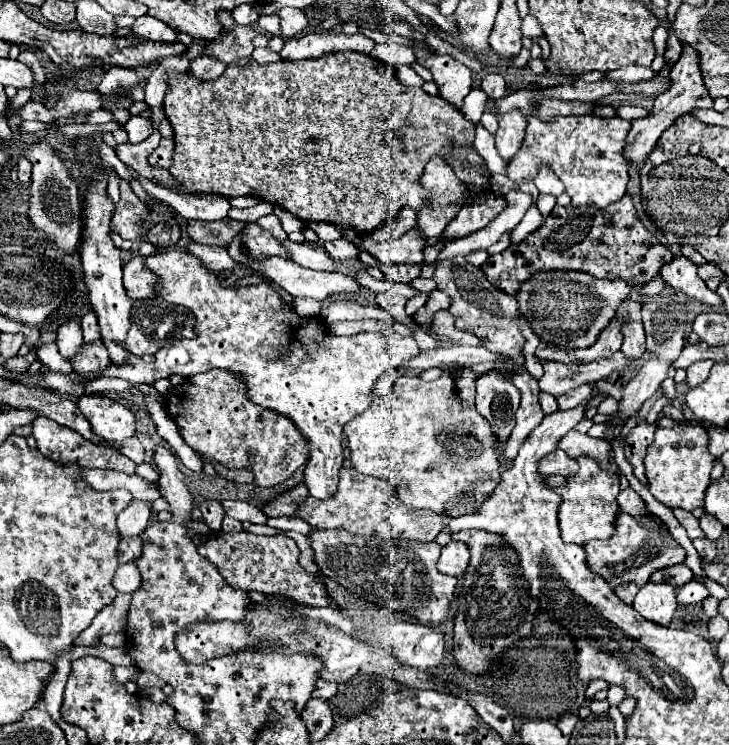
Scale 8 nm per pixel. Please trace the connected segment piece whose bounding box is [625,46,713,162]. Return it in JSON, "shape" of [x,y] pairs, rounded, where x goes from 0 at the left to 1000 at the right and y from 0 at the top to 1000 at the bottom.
{"shape":[[[937,62],[937,72],[934,72],[931,83],[920,91],[918,107],[920,107],[918,121],[912,121],[907,129],[898,132],[896,148],[885,158],[866,164],[866,177],[863,177],[860,196],[857,196],[857,209],[866,217],[885,215],[888,207],[898,199],[901,188],[907,185],[909,174],[918,172],[929,158],[934,158],[945,148],[953,148],[953,145],[978,145],[978,134],[975,134],[975,129],[973,129],[973,123],[970,123],[970,118],[964,113],[962,97],[956,97],[956,72],[945,72],[945,62]]]}

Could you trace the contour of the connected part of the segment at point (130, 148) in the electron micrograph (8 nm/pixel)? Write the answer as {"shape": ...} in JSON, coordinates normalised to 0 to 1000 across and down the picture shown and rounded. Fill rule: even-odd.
{"shape":[[[215,173],[211,174],[209,181],[193,191],[193,193],[160,193],[158,204],[166,212],[169,220],[180,223],[188,234],[193,234],[202,242],[215,242],[221,247],[237,247],[237,239],[232,239],[229,228],[224,226],[210,226],[204,223],[203,211],[213,201],[219,192],[222,183]]]}

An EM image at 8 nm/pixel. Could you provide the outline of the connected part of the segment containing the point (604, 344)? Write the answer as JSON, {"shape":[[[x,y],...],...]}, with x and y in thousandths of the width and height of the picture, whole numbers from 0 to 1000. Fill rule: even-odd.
{"shape":[[[846,424],[841,427],[841,432],[822,448],[819,459],[802,470],[789,470],[789,478],[791,483],[800,483],[800,486],[811,486],[811,483],[819,483],[819,481],[830,481],[841,472],[846,472],[855,462],[855,446],[852,446],[852,435],[855,435],[855,424]]]}

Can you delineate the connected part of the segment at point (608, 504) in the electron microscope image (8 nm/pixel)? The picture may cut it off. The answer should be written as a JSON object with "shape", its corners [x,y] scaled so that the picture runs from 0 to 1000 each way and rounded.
{"shape":[[[841,607],[835,612],[838,626],[824,628],[816,615],[794,612],[789,617],[794,623],[794,631],[786,639],[775,642],[775,652],[759,655],[770,666],[767,679],[767,709],[775,728],[800,730],[805,725],[824,725],[835,722],[841,717],[841,695],[849,685],[846,663],[849,663],[849,628],[841,623]]]}

